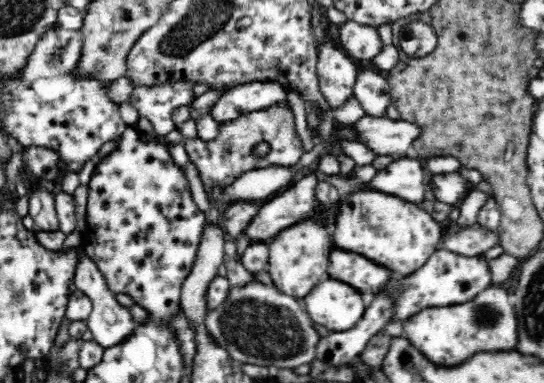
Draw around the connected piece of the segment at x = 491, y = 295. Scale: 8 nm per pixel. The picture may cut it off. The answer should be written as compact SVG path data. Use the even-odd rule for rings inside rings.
M494 284L460 304L421 310L403 326L412 346L436 366L458 366L478 352L502 352L518 348L518 320L511 295Z

